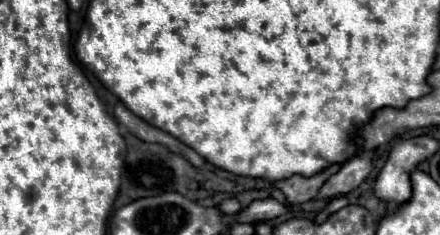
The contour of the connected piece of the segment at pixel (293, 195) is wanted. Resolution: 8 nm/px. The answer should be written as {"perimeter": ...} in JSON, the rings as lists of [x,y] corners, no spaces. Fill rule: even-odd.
{"perimeter":[[[331,164],[329,168],[321,170],[321,172],[315,174],[315,176],[309,176],[309,178],[307,178],[307,176],[295,174],[295,176],[291,176],[291,178],[287,178],[287,180],[275,182],[273,186],[279,188],[279,190],[285,194],[285,198],[287,198],[287,202],[289,202],[291,206],[297,206],[297,204],[303,204],[303,202],[315,198],[317,192],[319,192],[319,188],[321,188],[321,184],[325,184],[325,180],[327,180],[329,176],[333,176],[339,168],[341,168],[339,164]]]}

